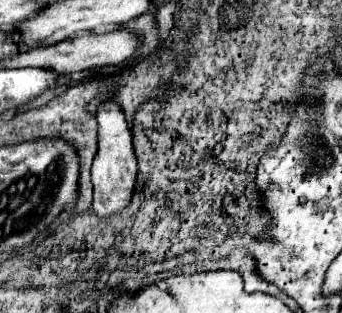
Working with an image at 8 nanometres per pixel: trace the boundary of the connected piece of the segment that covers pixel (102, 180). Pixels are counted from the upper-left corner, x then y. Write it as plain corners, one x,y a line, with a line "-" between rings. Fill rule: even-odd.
105,100
97,106
97,154
91,166
91,182
93,182
93,210
97,216
109,216
121,212
133,196
135,176
137,176
137,158
133,152
133,136
121,106
113,100

